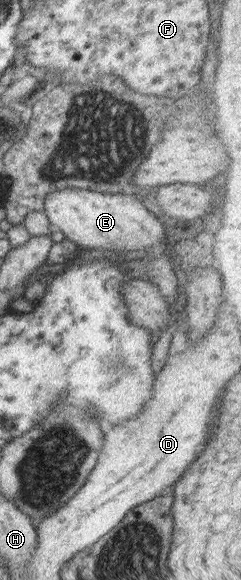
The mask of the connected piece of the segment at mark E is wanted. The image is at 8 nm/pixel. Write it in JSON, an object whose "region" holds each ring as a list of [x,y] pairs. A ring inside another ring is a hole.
{"region":[[[60,189],[45,196],[43,212],[49,221],[64,233],[65,238],[75,242],[81,249],[100,249],[108,253],[125,253],[146,250],[143,259],[138,259],[136,274],[156,285],[165,299],[172,305],[177,299],[178,277],[172,268],[170,244],[164,243],[165,226],[138,200],[136,194],[103,193],[88,189]]]}

